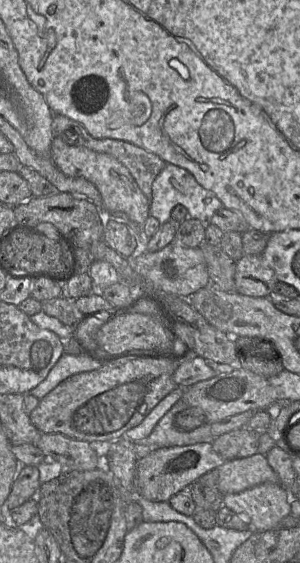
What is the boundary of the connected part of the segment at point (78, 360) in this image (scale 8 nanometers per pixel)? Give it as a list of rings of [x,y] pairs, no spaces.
[[[65,352],[49,371],[47,377],[29,394],[41,399],[66,378],[76,373],[98,369],[101,366],[101,363],[80,354],[80,352],[79,354]]]

